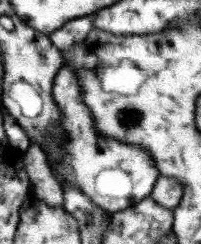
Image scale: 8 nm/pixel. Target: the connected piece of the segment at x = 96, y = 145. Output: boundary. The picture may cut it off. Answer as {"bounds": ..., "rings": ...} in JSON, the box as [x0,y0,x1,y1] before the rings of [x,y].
{"bounds":[52,66,160,213],"rings":[[[59,66],[52,94],[61,109],[61,126],[64,127],[64,133],[67,133],[64,155],[58,159],[60,163],[55,164],[52,171],[54,179],[75,186],[93,205],[109,213],[128,208],[150,196],[153,185],[160,176],[154,161],[144,149],[139,149],[136,145],[127,145],[96,134],[93,116],[85,108],[81,97],[79,79],[71,73],[70,67]]]}

